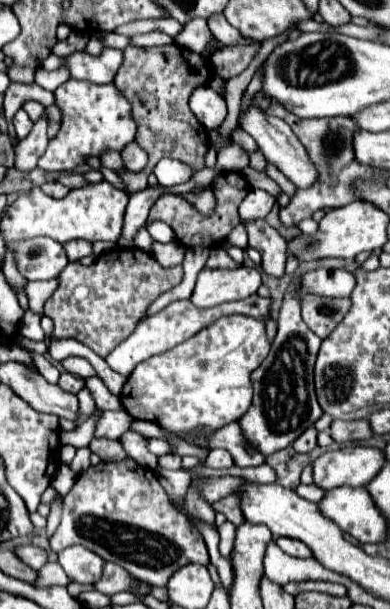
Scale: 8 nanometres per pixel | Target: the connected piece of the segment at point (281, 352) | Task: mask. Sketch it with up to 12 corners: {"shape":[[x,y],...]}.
{"shape":[[301,278],[239,420],[263,456],[323,414],[313,384],[321,338],[301,318]]}

